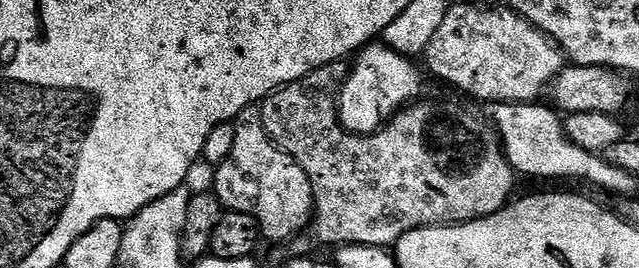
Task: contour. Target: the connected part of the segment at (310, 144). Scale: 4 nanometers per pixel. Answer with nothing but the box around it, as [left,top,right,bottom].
[261,61,517,248]

